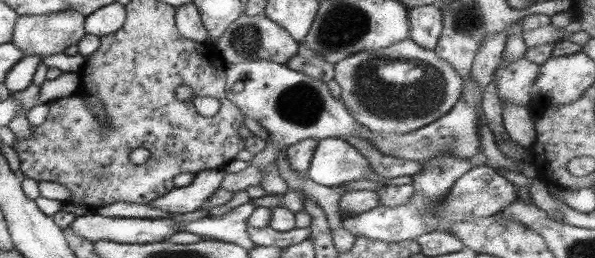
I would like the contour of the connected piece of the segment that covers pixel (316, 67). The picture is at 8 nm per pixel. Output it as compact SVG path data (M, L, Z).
M301 42L298 43L296 54L289 58L284 66L324 83L334 76L334 65L328 64L319 54L309 50L309 47Z

